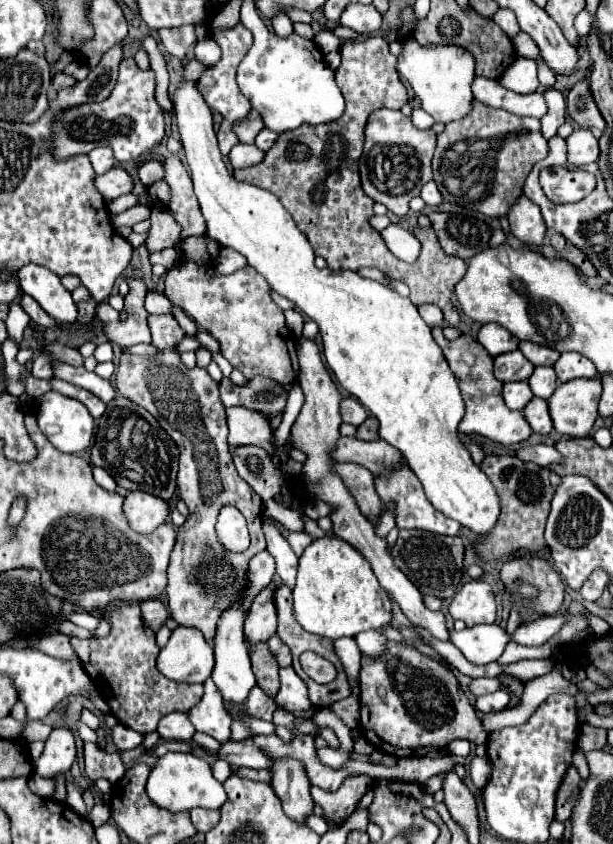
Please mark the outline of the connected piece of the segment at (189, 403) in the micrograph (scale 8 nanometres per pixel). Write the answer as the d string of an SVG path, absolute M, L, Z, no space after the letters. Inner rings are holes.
M149 315L151 345L157 349L155 359L121 353L115 373L117 391L133 403L145 407L159 425L179 443L179 497L189 509L187 521L177 531L177 543L171 553L167 571L167 603L175 623L195 627L205 635L205 641L213 647L217 635L217 621L233 603L241 601L241 593L247 589L247 569L255 553L265 549L265 535L261 531L261 499L249 487L245 479L235 471L229 447L227 447L227 421L225 407L219 397L219 383L211 379L207 369L187 369L181 363L175 349L185 331L179 327L173 315ZM221 507L237 507L249 523L251 545L243 553L229 553L217 539L215 523Z

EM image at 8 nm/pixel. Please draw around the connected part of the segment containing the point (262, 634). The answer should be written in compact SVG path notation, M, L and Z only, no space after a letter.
M273 579L251 605L249 619L245 621L245 639L249 643L267 641L277 631L277 609L275 609L275 587L281 581Z

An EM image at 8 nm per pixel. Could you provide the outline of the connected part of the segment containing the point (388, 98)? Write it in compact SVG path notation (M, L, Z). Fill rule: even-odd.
M367 37L365 41L347 41L341 47L341 65L335 71L335 81L345 97L347 109L343 113L343 119L339 119L339 123L333 125L323 125L323 127L299 127L295 131L285 131L279 135L275 147L271 147L271 151L267 151L267 157L263 159L263 163L247 167L247 169L237 169L237 179L245 181L245 183L253 183L259 187L267 187L267 191L275 193L279 197L279 201L283 203L283 207L293 215L297 227L305 233L305 237L309 239L309 243L315 249L315 255L321 255L327 261L327 267L333 271L341 271L341 269L353 269L357 271L359 267L377 267L379 271L383 271L385 275L403 281L413 295L413 305L423 305L423 303L435 303L443 315L445 315L445 323L451 327L457 327L461 323L459 311L451 301L453 295L453 287L455 283L465 275L467 271L467 263L459 257L449 257L441 251L437 235L433 229L413 229L413 235L419 239L421 243L421 253L417 257L415 263L403 263L399 261L383 243L381 235L371 229L369 225L369 217L373 215L373 199L367 199L365 191L361 189L361 181L359 181L359 157L361 157L361 149L363 149L363 129L365 123L369 119L369 115L375 109L401 109L407 103L407 89L401 83L397 71L395 71L395 63L397 57L393 57L389 53L389 45L383 37Z

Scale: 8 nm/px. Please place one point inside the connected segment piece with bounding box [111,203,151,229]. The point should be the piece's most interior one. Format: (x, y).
(139, 212)

